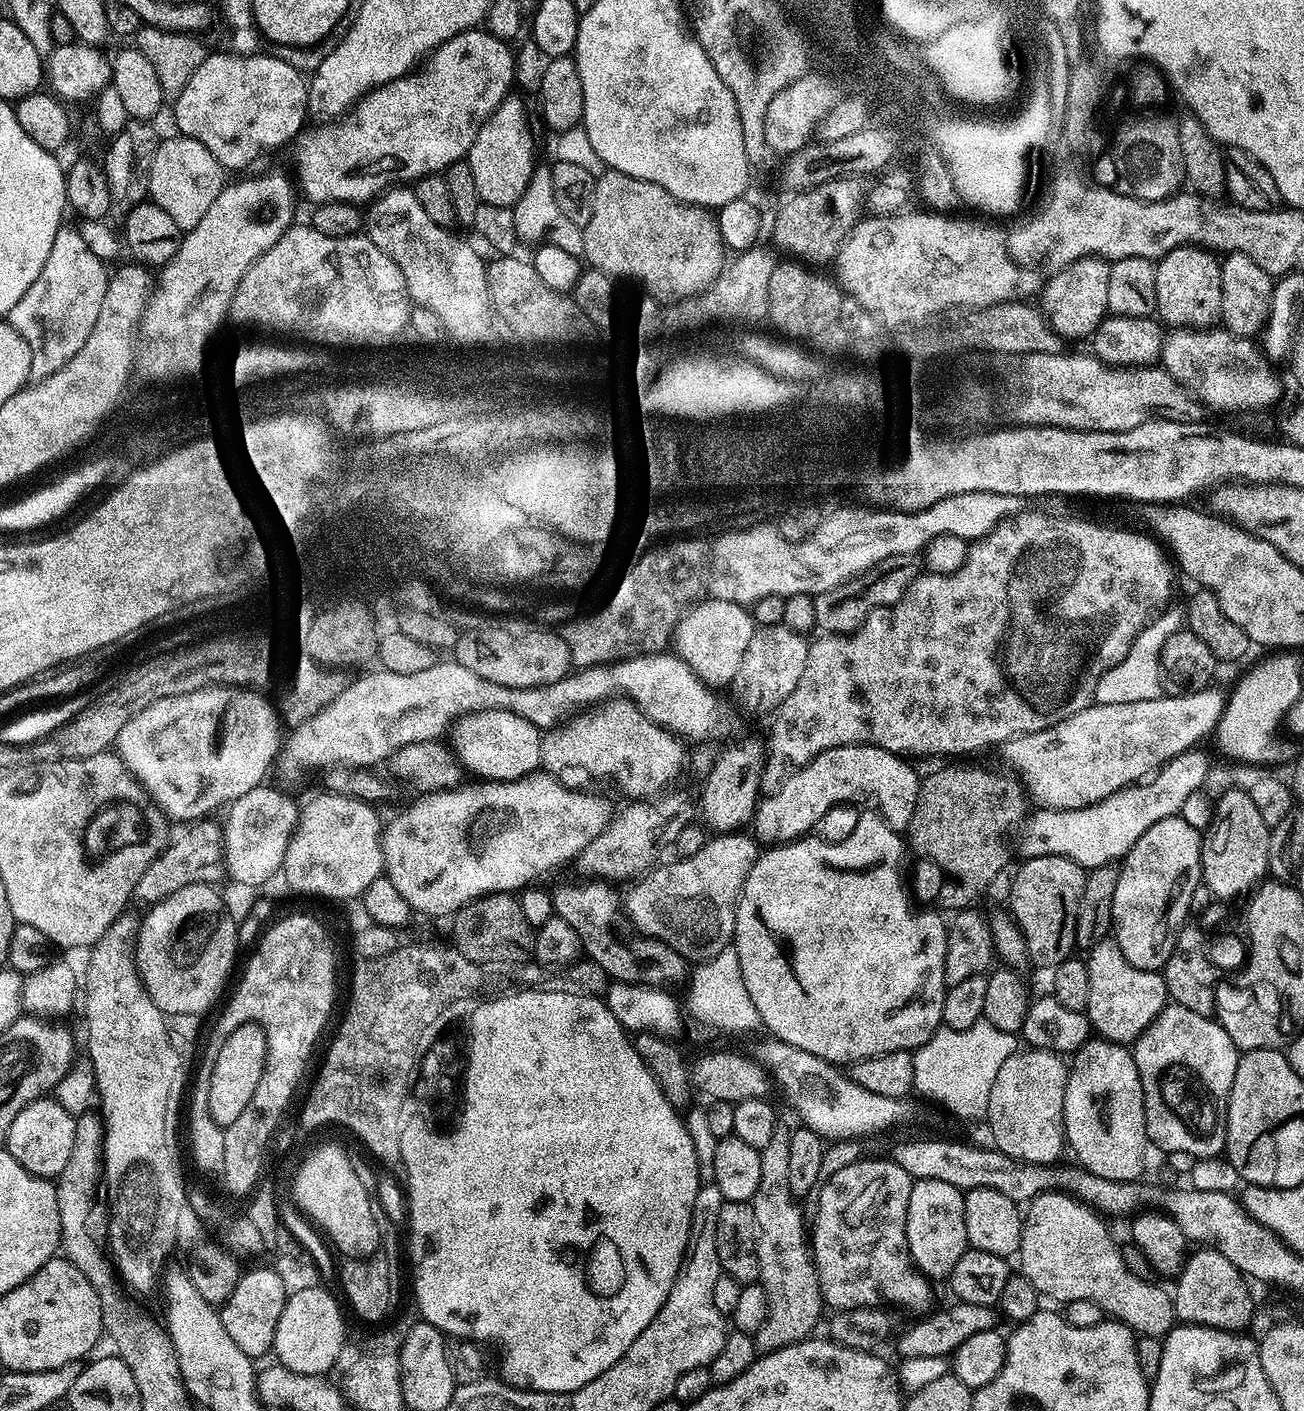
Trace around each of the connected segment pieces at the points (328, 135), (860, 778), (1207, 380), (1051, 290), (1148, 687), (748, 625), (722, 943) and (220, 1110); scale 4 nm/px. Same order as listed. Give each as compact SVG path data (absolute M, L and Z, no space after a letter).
M487 30L459 32L454 38L450 38L445 44L440 45L431 56L427 57L419 70L413 70L409 72L407 76L399 76L396 80L391 80L389 84L375 88L374 91L364 96L363 99L356 104L355 108L351 109L350 114L345 115L343 119L333 123L331 126L324 126L328 128L322 129L321 132L314 133L300 148L299 189L301 190L302 188L305 194L312 199L311 203L313 205L331 204L334 200L342 200L345 202L361 202L360 200L366 200L365 202L368 202L380 196L385 189L395 185L397 181L415 182L422 176L443 173L445 169L452 164L463 161L465 157L467 157L470 146L474 142L474 138L478 138L478 130L482 130L482 126L488 121L490 114L494 114L496 107L513 91L515 78L516 58L513 49L509 47L505 41L499 40L499 38L492 35L492 33Z
M851 744L826 750L822 754L818 754L818 758L810 761L805 768L798 770L798 774L794 774L794 778L790 778L782 786L782 790L759 801L754 817L755 835L768 846L787 844L801 839L805 834L811 833L808 831L831 808L836 808L839 804L864 804L860 806L867 806L869 809L879 812L895 832L907 833L910 822L914 818L914 806L918 806L922 779L921 773L916 773L908 764L911 763L905 757L896 756L892 752L869 744Z
M1225 328L1171 329L1164 337L1160 364L1209 409L1264 408L1279 398L1280 382L1268 374L1268 366L1252 343Z
M1087 256L1054 274L1044 285L1042 312L1052 328L1067 341L1091 337L1092 331L1109 315L1106 293L1111 269L1109 261Z
M1168 606L1159 614L1153 615L1147 626L1134 638L1126 658L1118 662L1110 670L1100 675L1100 681L1096 687L1095 703L1098 704L1126 704L1132 702L1146 702L1158 698L1162 694L1160 686L1160 655L1162 646L1166 646L1166 640L1175 632L1181 631L1186 616L1173 606Z
M708 598L692 608L675 628L674 652L688 663L704 684L728 686L738 674L738 666L742 666L742 656L746 654L757 627L751 611L745 605L743 608L735 599Z
M737 830L713 835L705 841L698 854L673 859L673 864L668 864L665 868L657 867L639 882L633 883L628 896L626 892L626 911L636 927L648 936L666 942L666 946L678 950L678 954L686 962L709 960L729 947L736 934L736 904L740 901L740 892L762 851L757 837L752 834L747 836L746 833L747 831Z
M250 1023L238 1026L223 1043L210 1085L210 1110L215 1122L223 1129L228 1128L230 1122L235 1122L238 1114L246 1110L250 1098L254 1098L254 1090L258 1090L258 1080L264 1073L264 1063L267 1057L266 1034L261 1024Z

